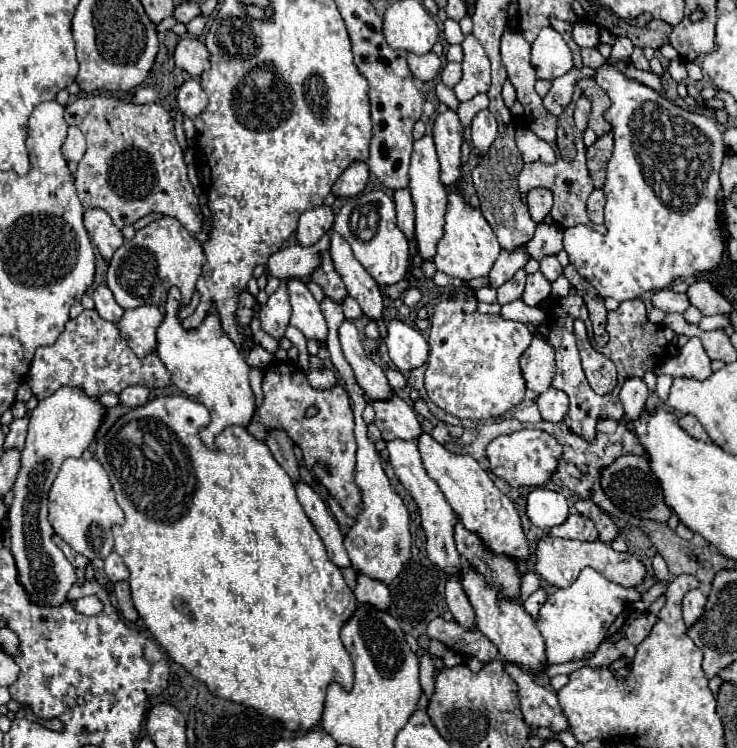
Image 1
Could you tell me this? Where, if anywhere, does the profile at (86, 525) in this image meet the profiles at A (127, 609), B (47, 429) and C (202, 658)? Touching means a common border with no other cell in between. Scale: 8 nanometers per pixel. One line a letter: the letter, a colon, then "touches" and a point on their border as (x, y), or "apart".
A: apart
B: touches (50, 489)
C: touches (115, 499)

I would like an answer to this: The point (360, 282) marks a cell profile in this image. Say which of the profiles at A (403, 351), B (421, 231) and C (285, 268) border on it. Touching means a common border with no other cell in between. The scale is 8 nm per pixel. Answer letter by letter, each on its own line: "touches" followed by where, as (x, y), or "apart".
A: touches (386, 331)
B: apart
C: touches (329, 240)

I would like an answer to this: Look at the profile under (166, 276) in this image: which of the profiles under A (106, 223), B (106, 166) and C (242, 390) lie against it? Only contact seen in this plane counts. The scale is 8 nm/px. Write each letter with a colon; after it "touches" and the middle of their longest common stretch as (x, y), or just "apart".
A: touches (115, 250)
B: touches (181, 223)
C: touches (168, 293)

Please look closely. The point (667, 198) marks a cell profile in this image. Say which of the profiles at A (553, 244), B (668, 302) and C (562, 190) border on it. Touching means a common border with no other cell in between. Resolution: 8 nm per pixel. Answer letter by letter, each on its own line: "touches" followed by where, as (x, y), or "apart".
A: touches (562, 239)
B: touches (660, 289)
C: touches (578, 224)

